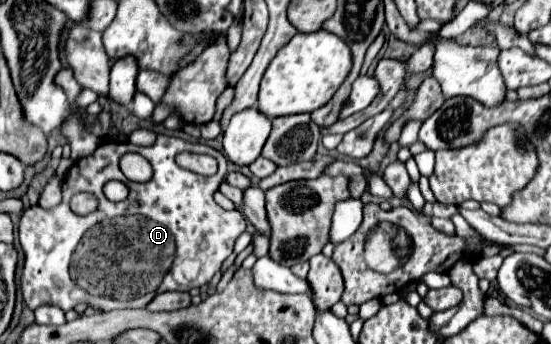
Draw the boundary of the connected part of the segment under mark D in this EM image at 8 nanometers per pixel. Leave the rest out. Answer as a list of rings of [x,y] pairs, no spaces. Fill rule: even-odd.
[[[157,135],[155,145],[151,147],[137,147],[127,141],[109,141],[97,147],[93,157],[85,157],[77,161],[63,183],[63,201],[53,209],[29,207],[21,215],[19,223],[19,241],[25,251],[25,267],[23,267],[23,299],[29,309],[37,309],[41,305],[57,305],[63,311],[73,309],[79,301],[87,303],[97,311],[113,311],[113,309],[133,309],[145,307],[155,295],[163,291],[189,291],[193,287],[203,287],[213,279],[213,275],[221,269],[223,261],[233,253],[235,239],[245,231],[245,217],[239,211],[225,211],[213,201],[213,193],[225,181],[227,175],[227,159],[213,147],[201,143],[189,143],[169,135]],[[181,151],[189,153],[203,153],[213,155],[219,163],[219,169],[211,177],[203,177],[191,171],[181,169],[175,163],[175,155]],[[125,153],[139,153],[153,165],[153,179],[147,183],[133,183],[129,181],[121,169],[119,159]],[[107,181],[123,181],[129,187],[129,197],[121,203],[113,203],[105,197],[103,185]],[[75,193],[95,193],[99,197],[99,209],[91,215],[79,217],[69,209],[69,199]],[[183,261],[195,261],[195,277],[181,285],[173,277],[173,265]]]

